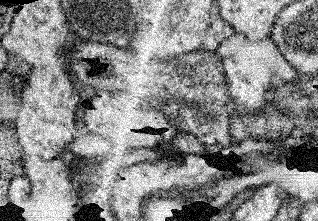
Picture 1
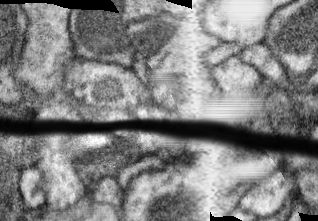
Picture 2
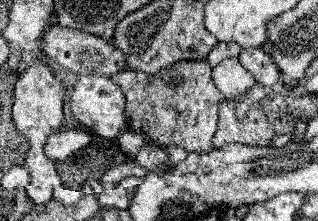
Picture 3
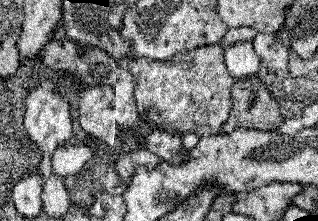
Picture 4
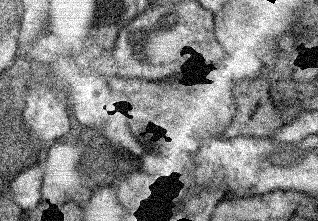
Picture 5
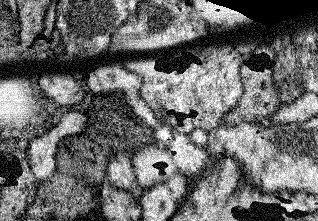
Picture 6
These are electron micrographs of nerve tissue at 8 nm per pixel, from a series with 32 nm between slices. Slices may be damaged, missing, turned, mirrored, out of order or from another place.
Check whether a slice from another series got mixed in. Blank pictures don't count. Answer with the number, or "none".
none

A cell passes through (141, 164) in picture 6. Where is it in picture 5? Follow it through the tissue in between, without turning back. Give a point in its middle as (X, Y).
(136, 184)

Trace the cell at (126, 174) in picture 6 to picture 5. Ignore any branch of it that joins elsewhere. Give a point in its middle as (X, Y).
(103, 199)

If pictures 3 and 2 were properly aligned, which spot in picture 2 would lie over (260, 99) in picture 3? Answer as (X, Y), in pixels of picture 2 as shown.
(264, 95)

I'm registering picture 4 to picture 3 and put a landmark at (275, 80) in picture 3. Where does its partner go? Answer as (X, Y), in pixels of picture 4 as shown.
(287, 66)

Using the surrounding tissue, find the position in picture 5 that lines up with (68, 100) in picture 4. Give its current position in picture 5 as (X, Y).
(65, 94)

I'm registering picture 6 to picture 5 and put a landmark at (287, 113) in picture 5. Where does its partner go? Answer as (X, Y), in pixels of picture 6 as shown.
(291, 93)

